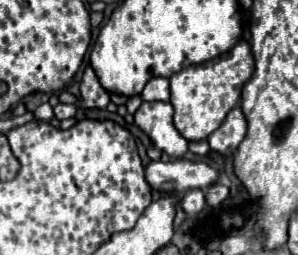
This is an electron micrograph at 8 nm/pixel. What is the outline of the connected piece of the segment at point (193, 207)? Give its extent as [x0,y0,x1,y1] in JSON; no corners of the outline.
[181,189,205,215]

